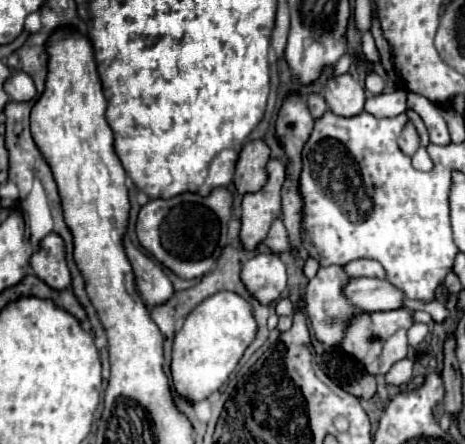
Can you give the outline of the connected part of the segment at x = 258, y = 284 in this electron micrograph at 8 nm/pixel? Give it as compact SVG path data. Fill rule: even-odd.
M256 254L244 262L242 282L254 298L270 304L286 288L286 266L278 254Z

